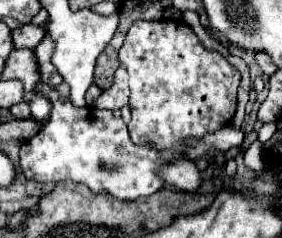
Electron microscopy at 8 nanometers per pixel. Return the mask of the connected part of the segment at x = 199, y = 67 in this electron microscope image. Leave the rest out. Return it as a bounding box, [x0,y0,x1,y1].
[119,20,239,152]

